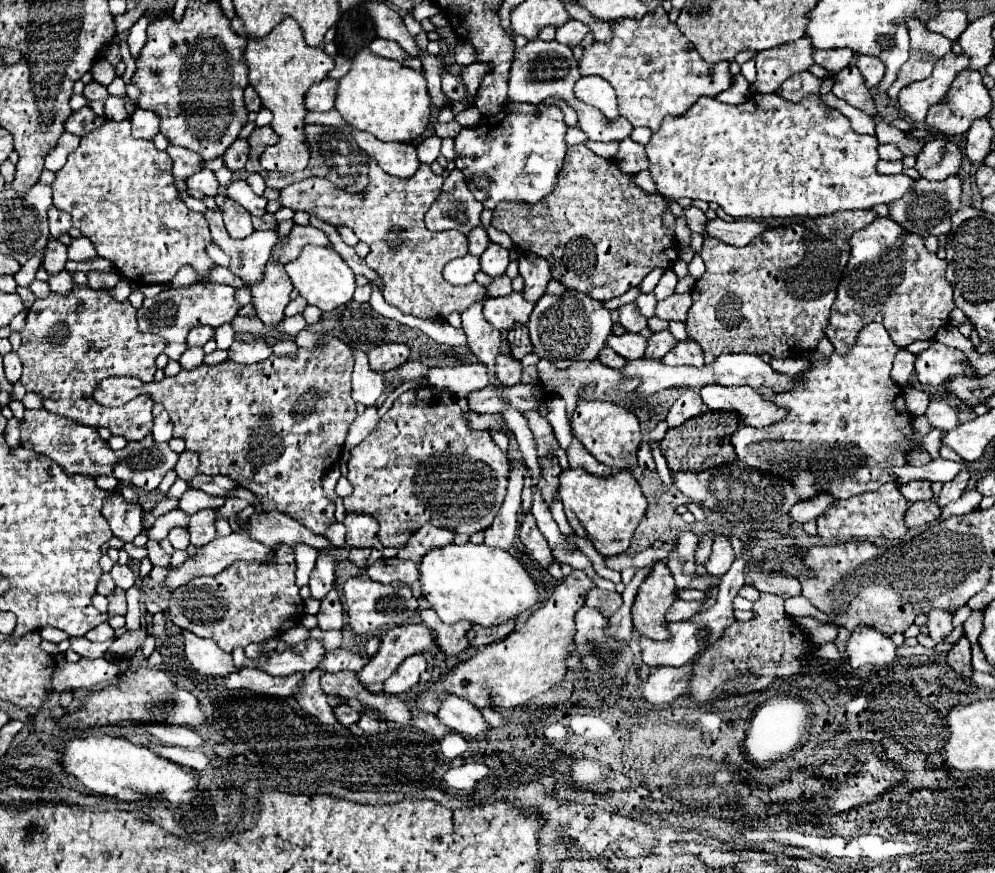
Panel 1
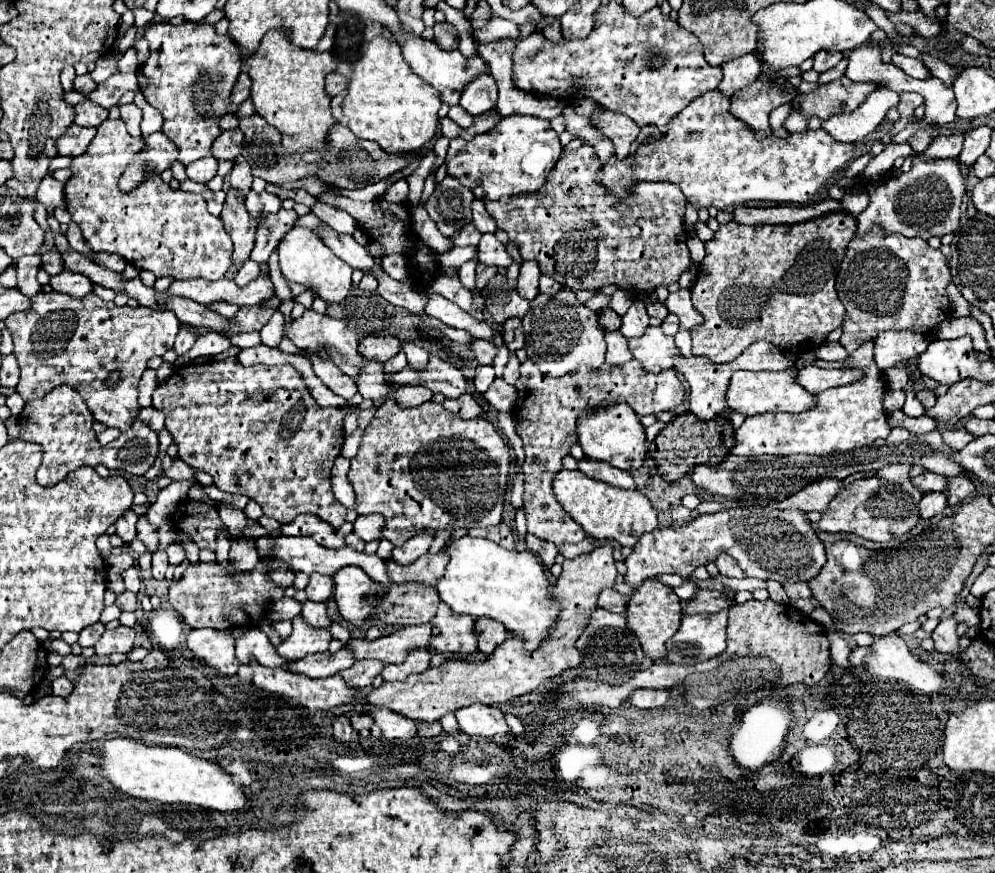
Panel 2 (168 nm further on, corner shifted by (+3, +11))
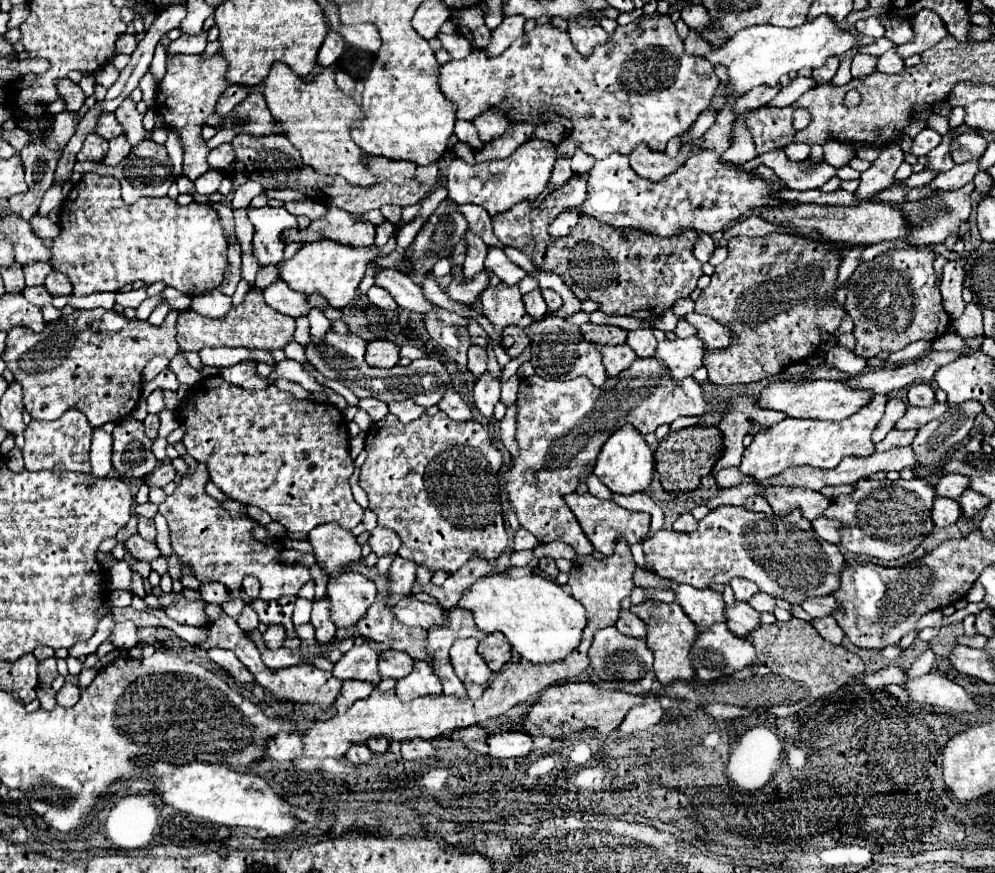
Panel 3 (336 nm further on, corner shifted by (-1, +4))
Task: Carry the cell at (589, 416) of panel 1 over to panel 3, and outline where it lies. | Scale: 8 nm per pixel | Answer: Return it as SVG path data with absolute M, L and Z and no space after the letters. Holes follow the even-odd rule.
M623 425L605 441L605 445L601 447L597 455L597 463L593 469L593 473L601 479L601 483L607 485L613 493L627 493L627 495L647 489L647 485L653 479L653 471L655 471L653 453L647 447L643 435L635 431L635 427L631 425Z

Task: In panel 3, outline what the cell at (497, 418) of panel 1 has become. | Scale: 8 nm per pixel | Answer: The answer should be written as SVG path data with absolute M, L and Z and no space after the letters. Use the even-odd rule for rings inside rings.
M451 387L447 389L445 397L439 401L439 409L445 411L449 415L449 419L455 419L455 421L469 421L473 417L471 413L471 407L463 401L463 397L453 391Z

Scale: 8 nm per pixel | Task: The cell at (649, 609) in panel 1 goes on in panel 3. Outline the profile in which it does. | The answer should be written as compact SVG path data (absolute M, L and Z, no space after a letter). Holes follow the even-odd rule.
M649 601L641 603L641 605L631 605L631 611L645 619L645 625L647 625L647 647L651 647L653 655L655 655L655 675L661 683L673 683L675 679L693 679L695 677L695 671L687 659L687 653L695 641L695 635L699 633L697 627L687 619L687 615L683 615L683 609L679 607L679 603L663 603L661 605L661 615L657 619L651 619L647 615L647 609L649 609Z

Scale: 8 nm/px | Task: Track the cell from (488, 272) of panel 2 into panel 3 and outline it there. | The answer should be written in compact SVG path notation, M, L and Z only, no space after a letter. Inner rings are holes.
M481 271L479 275L475 275L473 279L467 279L463 283L453 279L449 289L447 289L447 295L453 301L465 303L465 305L473 305L487 287L489 287L489 271Z

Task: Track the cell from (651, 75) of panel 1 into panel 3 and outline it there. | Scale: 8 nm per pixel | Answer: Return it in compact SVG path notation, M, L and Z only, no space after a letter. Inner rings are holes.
M651 15L639 17L629 25L619 25L609 35L609 41L595 47L589 57L575 51L567 31L559 31L553 25L535 27L529 35L515 39L497 57L489 57L483 51L471 51L461 61L441 65L439 87L443 95L455 103L457 119L473 121L489 107L499 107L509 121L527 121L535 125L555 121L561 123L567 133L567 139L557 147L559 155L571 157L575 149L581 147L595 159L605 159L615 151L629 155L641 141L655 151L663 151L671 137L681 135L695 123L699 113L709 107L719 87L719 79L705 57L685 53L683 41L669 15Z

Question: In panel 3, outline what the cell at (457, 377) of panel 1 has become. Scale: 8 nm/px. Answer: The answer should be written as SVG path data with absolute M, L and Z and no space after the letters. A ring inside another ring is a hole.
M485 373L475 383L473 401L485 419L493 419L493 407L499 401L499 391L501 391L501 381L491 377L491 373Z

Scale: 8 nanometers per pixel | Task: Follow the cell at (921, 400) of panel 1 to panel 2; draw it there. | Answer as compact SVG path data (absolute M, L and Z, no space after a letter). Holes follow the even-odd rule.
M907 392L907 400L905 400L905 406L903 406L903 412L907 416L923 416L925 414L925 408L923 404L915 398L913 392Z

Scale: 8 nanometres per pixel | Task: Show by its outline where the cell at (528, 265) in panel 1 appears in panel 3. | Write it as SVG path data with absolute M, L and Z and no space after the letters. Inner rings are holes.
M535 289L535 291L529 291L523 295L523 303L525 303L525 309L527 313L533 317L533 319L539 319L539 315L545 315L547 313L547 305L545 305L545 299L541 295L541 289Z

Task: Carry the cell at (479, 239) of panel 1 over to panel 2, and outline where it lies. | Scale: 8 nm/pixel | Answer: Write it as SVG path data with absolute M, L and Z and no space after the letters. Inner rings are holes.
M467 224L459 236L455 236L455 246L477 246L479 244L481 234L477 232L477 228L473 224Z

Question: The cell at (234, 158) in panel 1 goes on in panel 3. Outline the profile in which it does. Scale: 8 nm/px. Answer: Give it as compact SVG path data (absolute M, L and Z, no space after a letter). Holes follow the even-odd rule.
M225 143L225 145L219 145L217 149L213 149L207 157L207 163L217 169L217 171L223 171L227 169L231 163L235 161L235 151L233 151L233 145L231 143Z

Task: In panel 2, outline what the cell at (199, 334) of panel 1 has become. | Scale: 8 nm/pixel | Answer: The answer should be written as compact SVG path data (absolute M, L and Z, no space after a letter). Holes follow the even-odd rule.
M181 328L179 330L179 334L177 334L177 340L175 340L175 346L173 346L173 350L175 350L175 354L177 356L181 356L181 354L185 354L193 344L195 344L195 334L191 332L191 330L187 330L187 328Z

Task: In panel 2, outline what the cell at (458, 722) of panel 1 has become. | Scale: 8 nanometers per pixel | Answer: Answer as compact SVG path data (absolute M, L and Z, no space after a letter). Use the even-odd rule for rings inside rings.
M473 704L473 708L459 708L455 716L461 730L467 736L481 736L481 738L491 740L495 736L503 736L511 732L511 728L505 722L503 712L493 706Z

